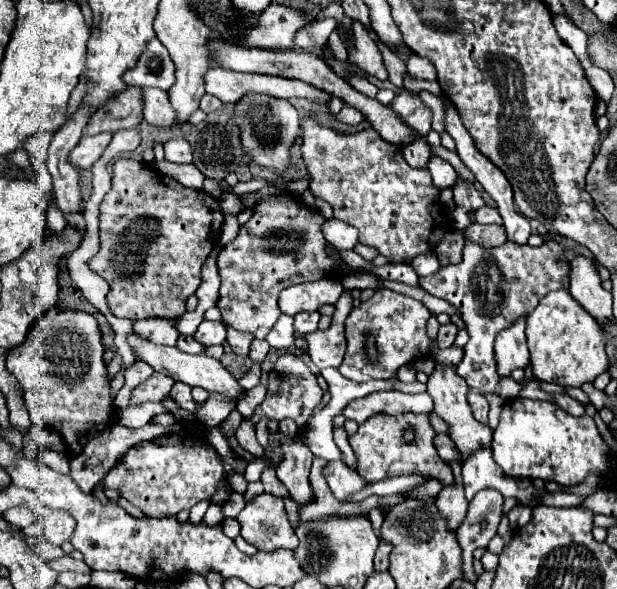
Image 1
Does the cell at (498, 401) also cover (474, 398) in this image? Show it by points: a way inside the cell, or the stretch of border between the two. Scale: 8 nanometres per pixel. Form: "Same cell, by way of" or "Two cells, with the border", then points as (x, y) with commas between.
Two cells, with the border (485, 395), (486, 400), (489, 404), (488, 425)

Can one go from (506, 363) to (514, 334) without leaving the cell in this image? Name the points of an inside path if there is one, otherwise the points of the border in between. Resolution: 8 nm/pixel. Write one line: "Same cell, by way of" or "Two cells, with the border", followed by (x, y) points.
Same cell, by way of (510, 348)

